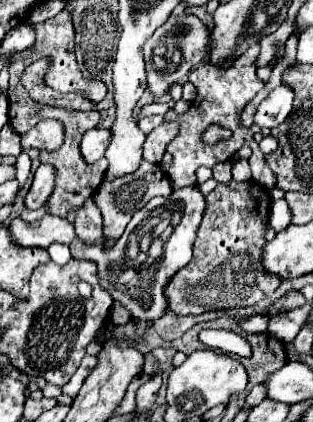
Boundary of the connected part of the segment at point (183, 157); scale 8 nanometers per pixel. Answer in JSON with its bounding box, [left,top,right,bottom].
[164,44,276,188]

